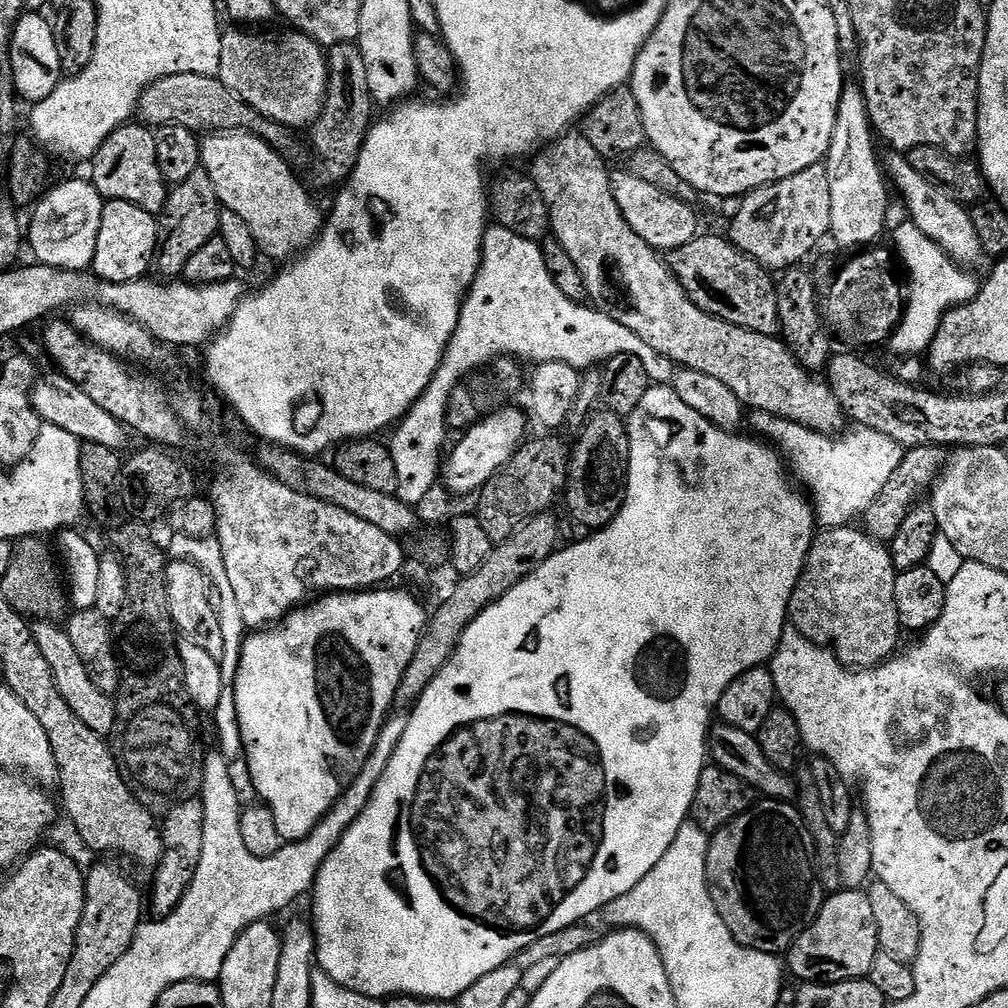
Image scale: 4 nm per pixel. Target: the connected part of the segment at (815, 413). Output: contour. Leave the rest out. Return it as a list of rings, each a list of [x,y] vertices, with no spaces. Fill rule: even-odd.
[[[576,130],[565,132],[535,153],[532,162],[530,177],[548,204],[551,235],[570,254],[570,258],[574,258],[574,266],[578,266],[578,274],[582,274],[591,307],[606,314],[614,322],[622,322],[626,330],[638,334],[638,338],[642,338],[650,350],[662,354],[673,365],[718,378],[718,382],[734,390],[745,409],[778,416],[815,432],[840,434],[845,431],[844,410],[834,396],[831,385],[819,375],[804,369],[783,339],[734,326],[702,310],[689,298],[669,268],[667,259],[657,249],[642,242],[642,238],[630,230],[626,218],[622,218],[622,210],[618,210],[618,202],[614,202],[609,161],[600,157],[598,150],[586,142],[583,134]]]

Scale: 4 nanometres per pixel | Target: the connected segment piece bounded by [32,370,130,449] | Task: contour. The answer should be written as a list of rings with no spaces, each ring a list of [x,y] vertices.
[[[52,370],[49,376],[41,375],[32,387],[32,405],[40,415],[41,421],[50,426],[58,426],[69,434],[74,434],[84,444],[97,444],[98,446],[110,446],[119,449],[130,437],[129,429],[120,423],[114,414],[102,410],[86,390],[82,390],[70,378],[61,376],[59,371]]]

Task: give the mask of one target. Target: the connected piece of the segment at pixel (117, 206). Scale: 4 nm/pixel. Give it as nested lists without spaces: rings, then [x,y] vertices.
[[[109,200],[102,210],[102,226],[98,226],[98,246],[94,250],[91,271],[96,279],[111,284],[145,279],[156,259],[157,243],[158,220],[153,213],[130,202]]]

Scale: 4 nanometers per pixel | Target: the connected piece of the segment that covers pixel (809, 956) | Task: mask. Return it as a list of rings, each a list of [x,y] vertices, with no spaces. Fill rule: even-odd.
[[[841,890],[831,893],[824,901],[822,916],[824,924],[823,920],[811,924],[792,944],[786,956],[787,971],[792,971],[797,981],[818,984],[865,979],[880,951],[878,922],[874,918],[867,891]]]

